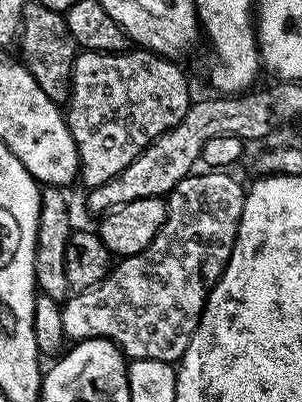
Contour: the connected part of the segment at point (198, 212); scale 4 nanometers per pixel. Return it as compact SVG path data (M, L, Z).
M206 169L203 172L203 175L185 175L171 189L166 199L166 220L148 249L119 258L104 281L87 291L71 294L61 304L67 340L110 339L130 361L151 359L177 364L181 360L194 339L210 290L218 284L232 257L247 192L247 188L241 187L225 170Z

